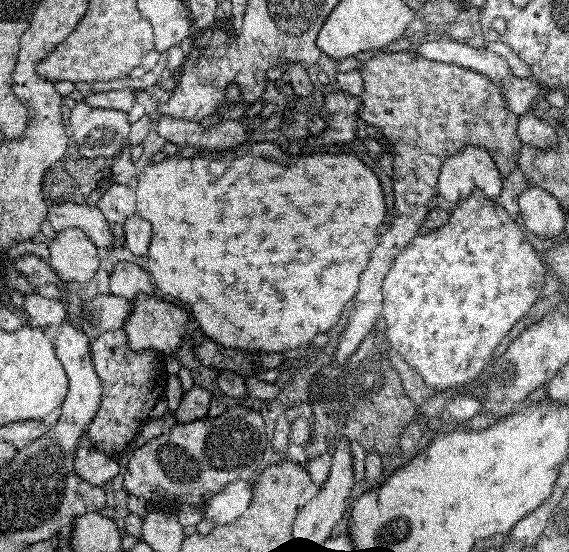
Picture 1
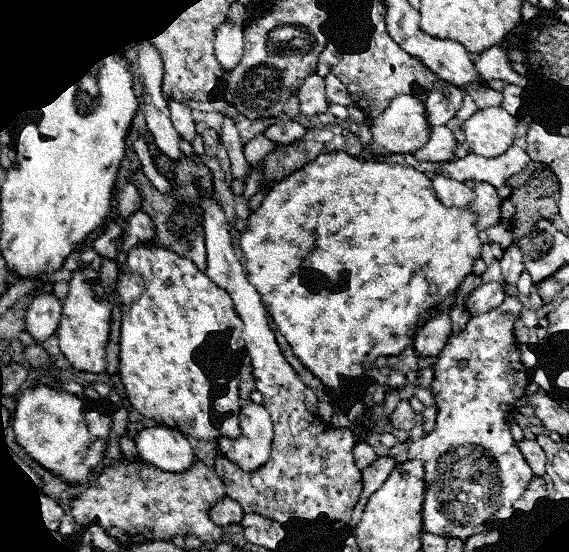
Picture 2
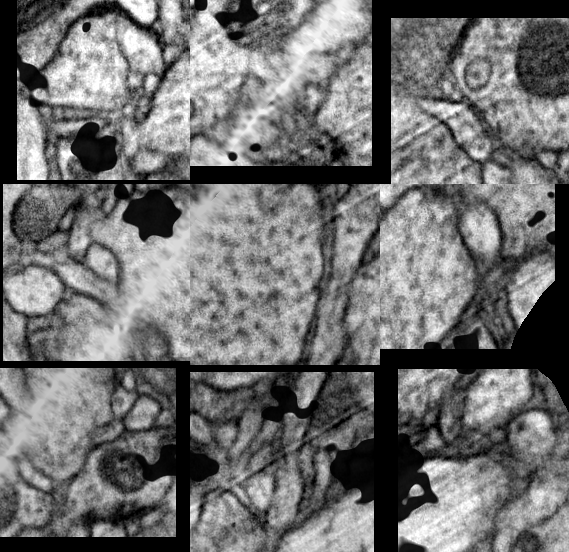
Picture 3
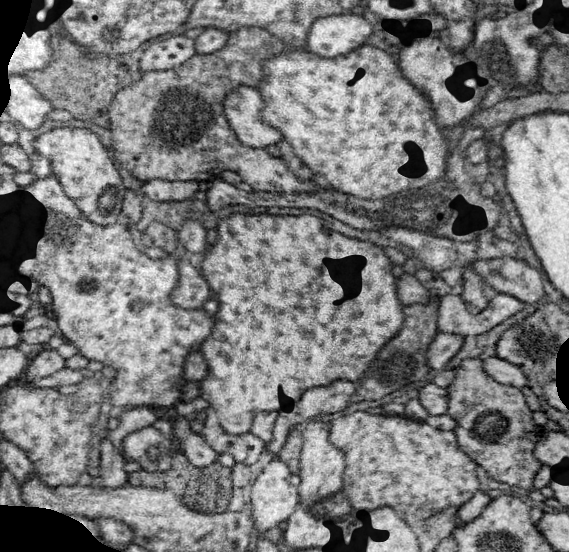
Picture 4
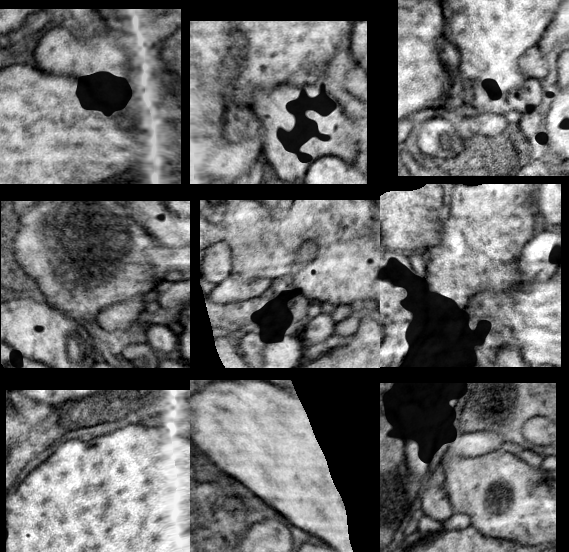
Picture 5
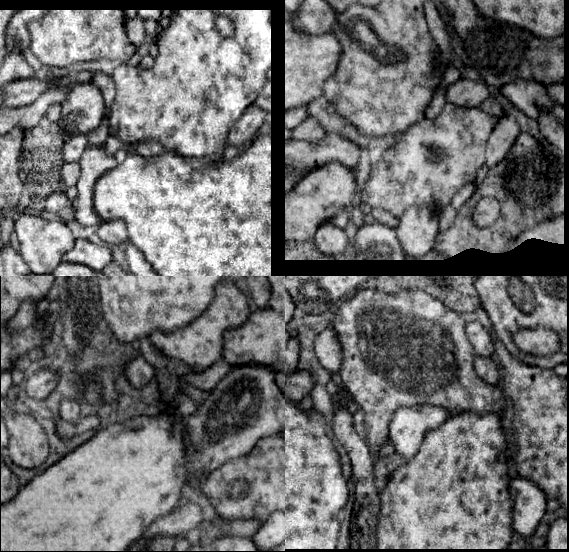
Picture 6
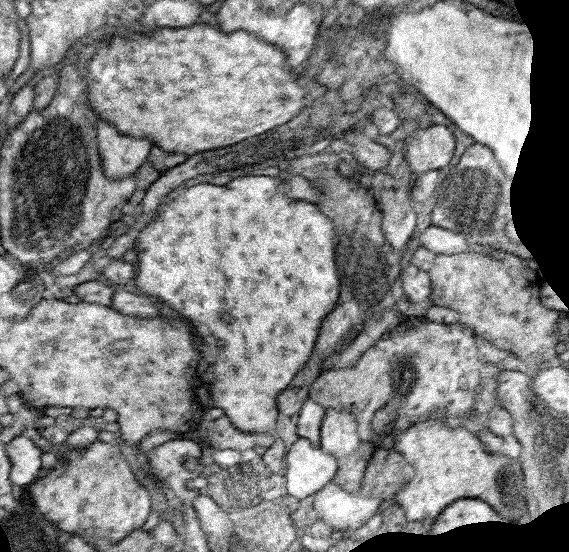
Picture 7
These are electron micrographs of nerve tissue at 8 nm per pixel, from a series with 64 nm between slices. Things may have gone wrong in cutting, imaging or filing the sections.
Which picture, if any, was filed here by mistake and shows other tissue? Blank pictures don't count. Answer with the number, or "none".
none

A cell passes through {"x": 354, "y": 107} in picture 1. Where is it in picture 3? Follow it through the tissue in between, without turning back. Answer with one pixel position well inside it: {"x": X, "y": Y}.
{"x": 309, "y": 152}

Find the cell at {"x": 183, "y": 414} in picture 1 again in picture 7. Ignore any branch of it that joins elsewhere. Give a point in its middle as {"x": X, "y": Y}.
{"x": 416, "y": 282}

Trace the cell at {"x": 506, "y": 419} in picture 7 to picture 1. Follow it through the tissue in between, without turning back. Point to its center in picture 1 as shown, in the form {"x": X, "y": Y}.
{"x": 1, "y": 454}

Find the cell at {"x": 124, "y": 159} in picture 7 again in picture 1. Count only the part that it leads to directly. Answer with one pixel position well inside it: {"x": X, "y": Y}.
{"x": 472, "y": 168}

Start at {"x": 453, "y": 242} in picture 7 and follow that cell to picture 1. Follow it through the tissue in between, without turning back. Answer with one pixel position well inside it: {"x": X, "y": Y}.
{"x": 224, "y": 509}

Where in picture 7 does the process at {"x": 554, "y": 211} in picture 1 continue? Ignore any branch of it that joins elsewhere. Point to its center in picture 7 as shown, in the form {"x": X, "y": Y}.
{"x": 174, "y": 12}

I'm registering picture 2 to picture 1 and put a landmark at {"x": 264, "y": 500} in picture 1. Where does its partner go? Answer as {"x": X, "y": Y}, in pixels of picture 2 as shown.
{"x": 202, "y": 56}

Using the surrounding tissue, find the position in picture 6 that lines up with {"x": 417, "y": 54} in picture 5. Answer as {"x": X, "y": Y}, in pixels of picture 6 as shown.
{"x": 167, "y": 115}

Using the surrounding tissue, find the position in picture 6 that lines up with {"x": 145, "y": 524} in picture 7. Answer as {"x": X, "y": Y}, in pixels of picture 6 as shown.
{"x": 31, "y": 55}

